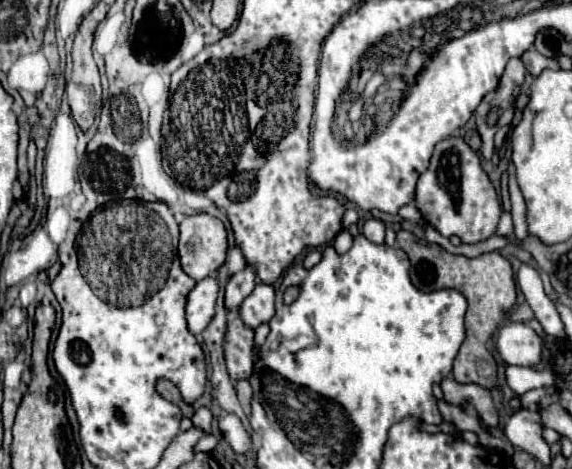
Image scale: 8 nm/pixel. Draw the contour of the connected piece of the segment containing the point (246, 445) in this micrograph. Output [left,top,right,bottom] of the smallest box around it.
[219,413,251,453]

